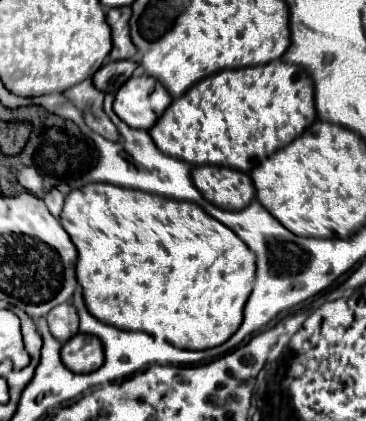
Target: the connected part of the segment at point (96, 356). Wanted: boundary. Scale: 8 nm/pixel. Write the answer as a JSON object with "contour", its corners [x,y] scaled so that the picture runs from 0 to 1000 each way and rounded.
{"contour":[[[213,791],[175,815],[169,857],[202,886],[251,886],[284,862],[284,819],[262,796]]]}

